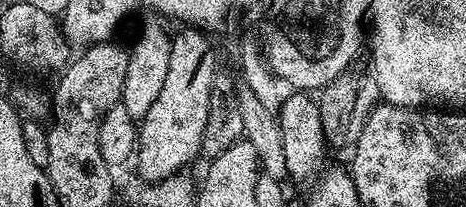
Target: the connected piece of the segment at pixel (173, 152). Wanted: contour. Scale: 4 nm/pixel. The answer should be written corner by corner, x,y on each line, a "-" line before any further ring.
187,25
183,31
175,31
169,53
169,73
165,73
165,85
157,101
145,113
138,124
137,163
144,180
154,181
170,175
178,175
186,163
191,162
202,149
202,134
209,117
210,86
217,72
211,43
198,26

